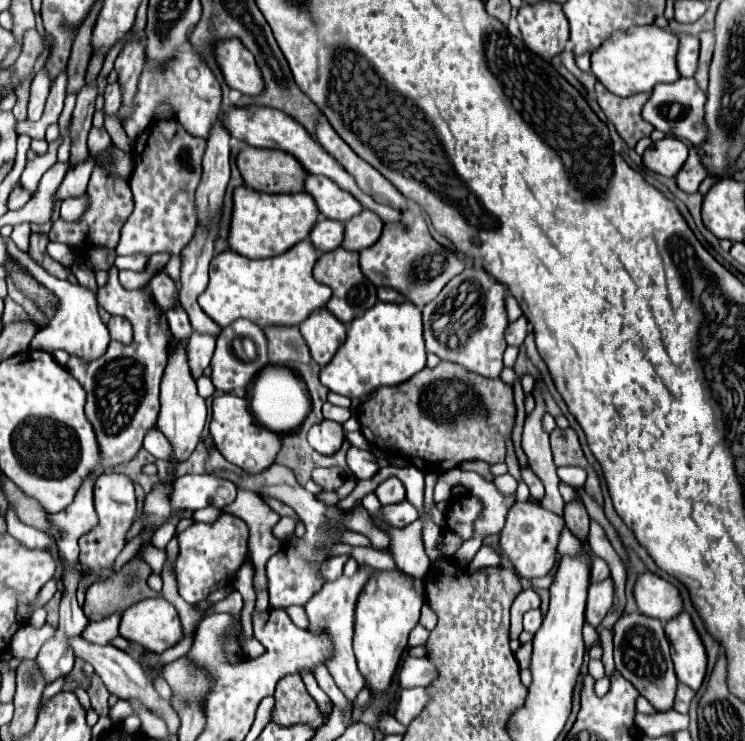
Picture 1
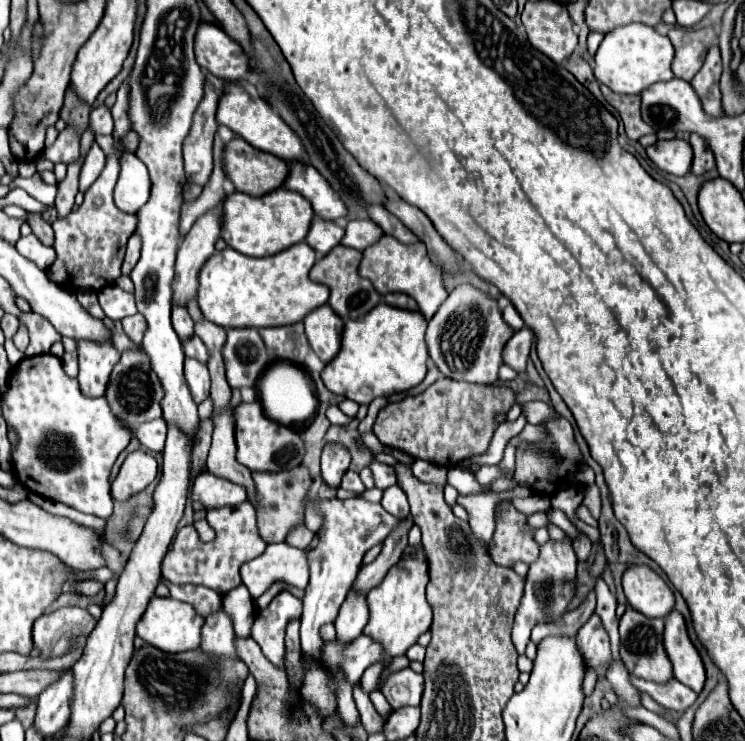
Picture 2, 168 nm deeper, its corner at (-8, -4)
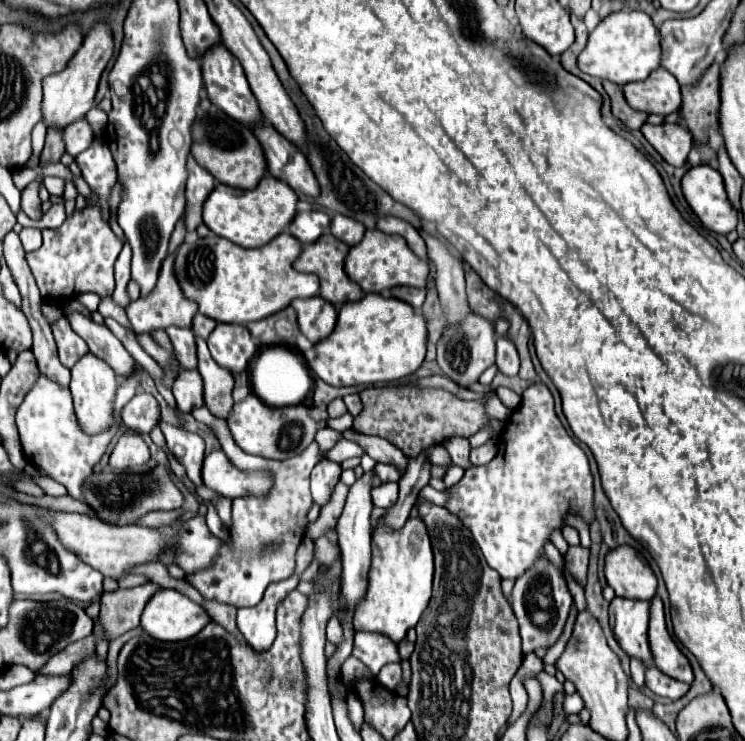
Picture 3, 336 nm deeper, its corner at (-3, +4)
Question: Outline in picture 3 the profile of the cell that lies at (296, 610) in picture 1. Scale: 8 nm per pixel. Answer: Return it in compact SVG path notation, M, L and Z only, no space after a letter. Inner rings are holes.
M331 618L329 624L327 624L327 638L329 638L329 642L333 642L333 644L339 644L339 640L343 638L341 624L337 624L333 618Z

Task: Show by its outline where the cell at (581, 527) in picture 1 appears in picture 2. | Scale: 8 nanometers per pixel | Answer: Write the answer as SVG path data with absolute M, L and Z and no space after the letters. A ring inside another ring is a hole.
M580 532L580 534L576 536L576 540L574 540L574 550L576 550L578 560L586 560L588 554L590 554L590 548L592 548L590 538L588 538L584 532Z

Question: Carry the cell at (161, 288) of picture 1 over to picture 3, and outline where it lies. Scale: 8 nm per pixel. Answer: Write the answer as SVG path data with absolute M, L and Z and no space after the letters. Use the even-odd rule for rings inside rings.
M167 328L167 336L173 346L173 354L183 370L195 370L197 368L197 352L195 352L195 336L189 328Z

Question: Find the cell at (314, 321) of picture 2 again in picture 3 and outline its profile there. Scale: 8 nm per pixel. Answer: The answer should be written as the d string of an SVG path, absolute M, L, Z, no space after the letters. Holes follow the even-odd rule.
M321 296L313 298L297 298L291 302L291 306L297 312L297 323L299 326L299 336L311 340L312 344L317 344L319 340L327 338L337 322L337 310L331 302L323 300Z

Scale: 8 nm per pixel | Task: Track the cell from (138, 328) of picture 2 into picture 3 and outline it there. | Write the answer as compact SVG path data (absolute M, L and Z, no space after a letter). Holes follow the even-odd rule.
M173 256L165 258L155 288L147 296L141 296L133 304L129 304L129 308L127 308L127 316L129 316L135 332L155 332L155 330L165 330L167 326L191 328L195 314L197 314L197 304L183 296L177 280L173 276Z

